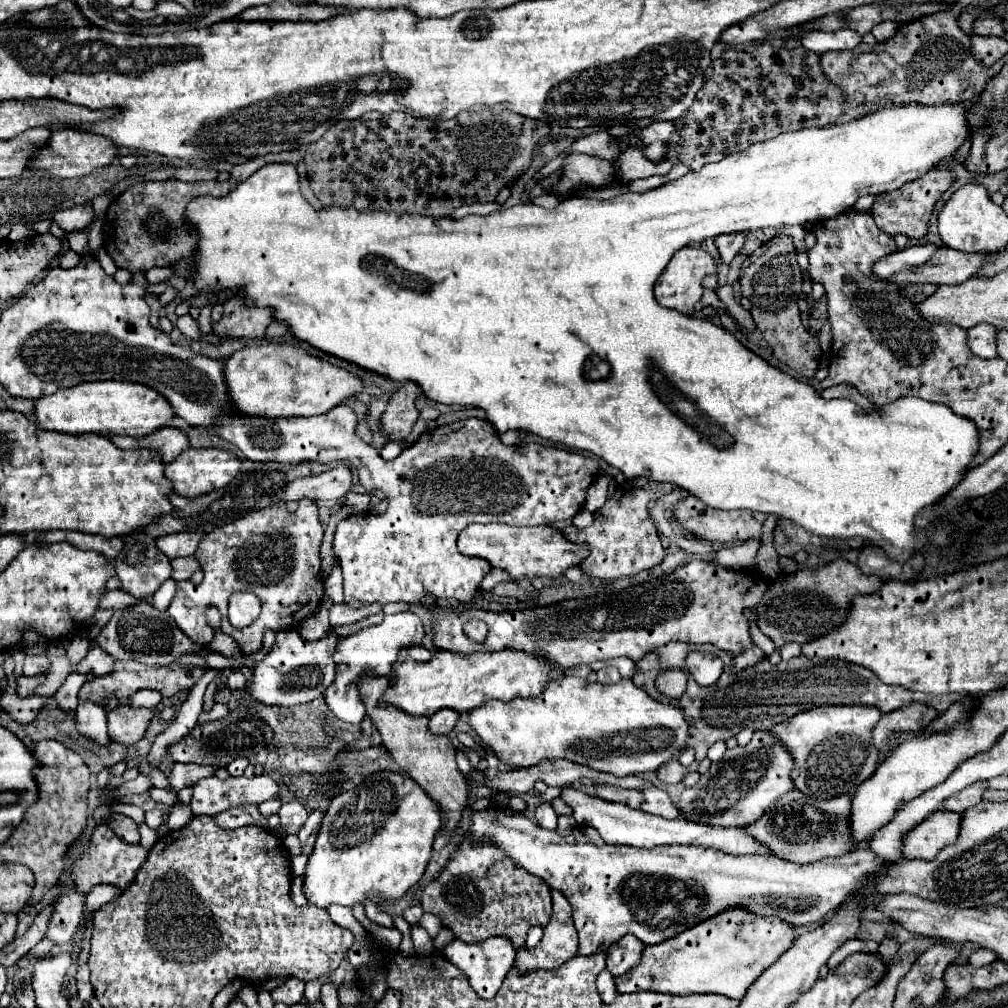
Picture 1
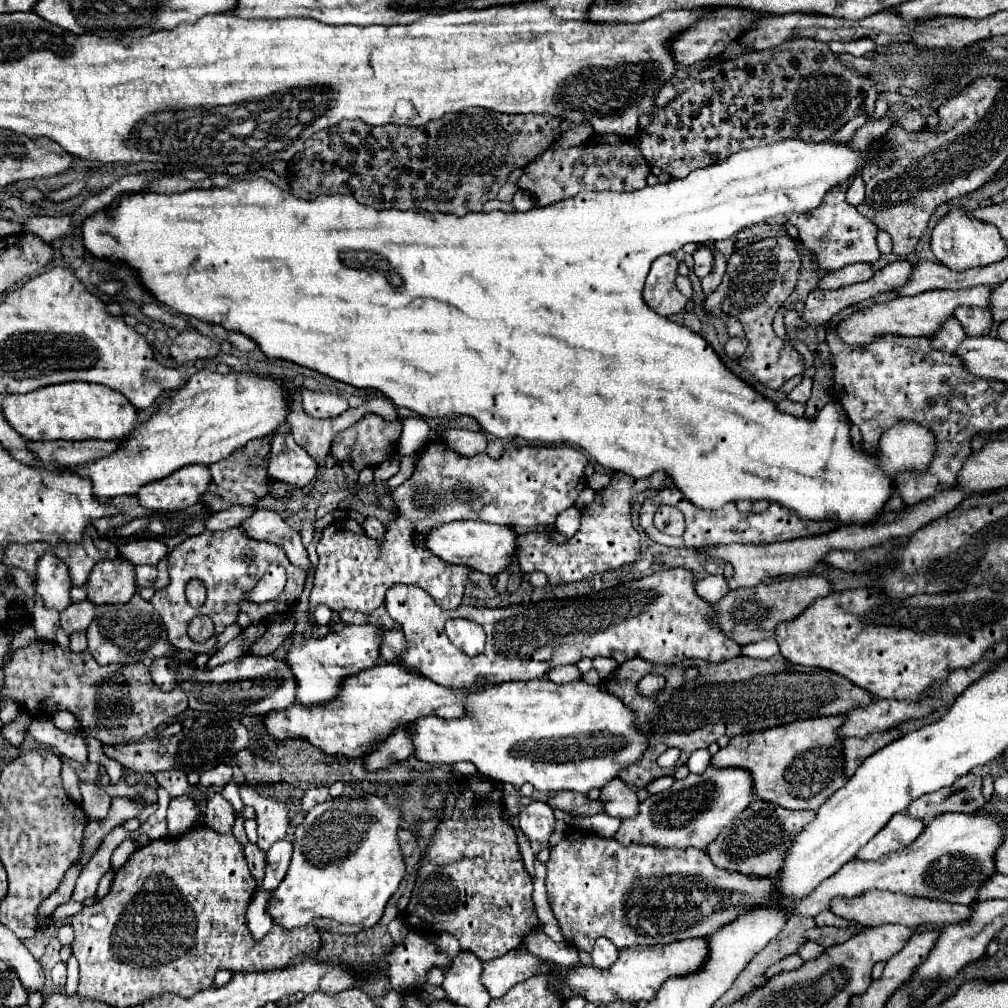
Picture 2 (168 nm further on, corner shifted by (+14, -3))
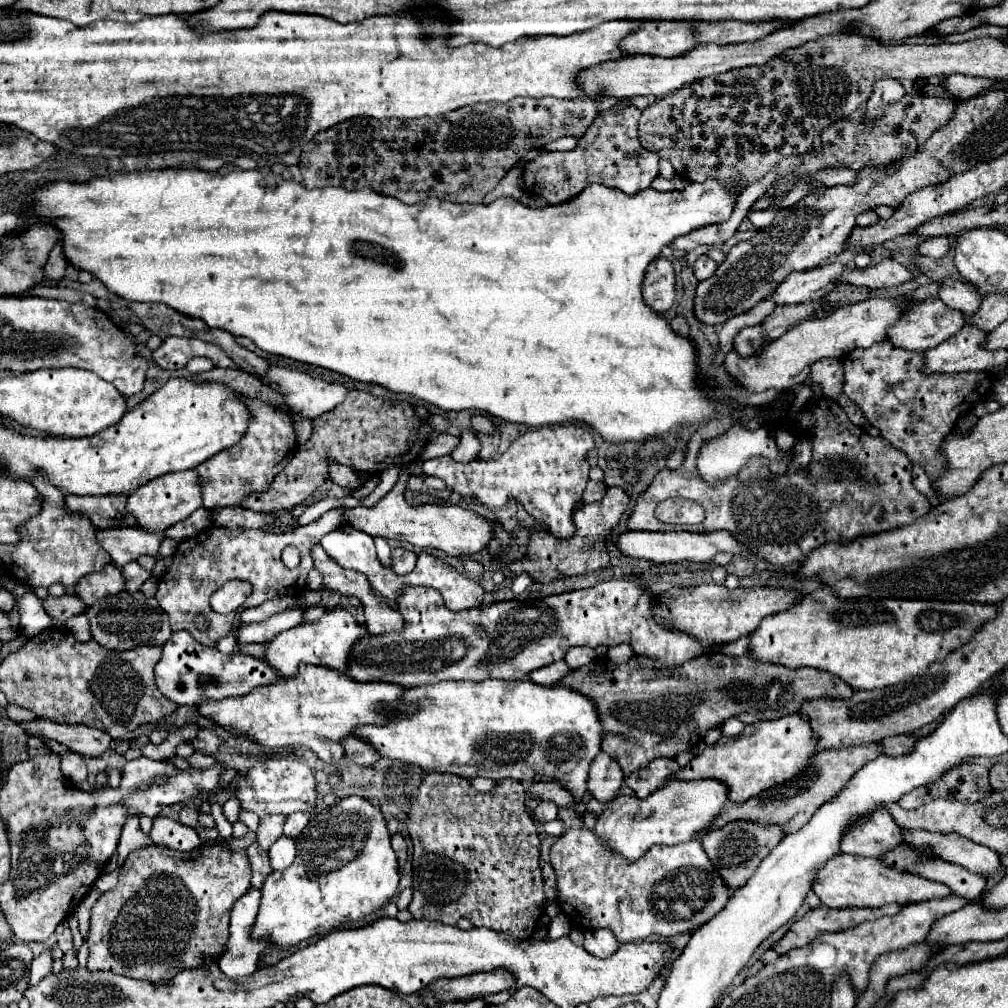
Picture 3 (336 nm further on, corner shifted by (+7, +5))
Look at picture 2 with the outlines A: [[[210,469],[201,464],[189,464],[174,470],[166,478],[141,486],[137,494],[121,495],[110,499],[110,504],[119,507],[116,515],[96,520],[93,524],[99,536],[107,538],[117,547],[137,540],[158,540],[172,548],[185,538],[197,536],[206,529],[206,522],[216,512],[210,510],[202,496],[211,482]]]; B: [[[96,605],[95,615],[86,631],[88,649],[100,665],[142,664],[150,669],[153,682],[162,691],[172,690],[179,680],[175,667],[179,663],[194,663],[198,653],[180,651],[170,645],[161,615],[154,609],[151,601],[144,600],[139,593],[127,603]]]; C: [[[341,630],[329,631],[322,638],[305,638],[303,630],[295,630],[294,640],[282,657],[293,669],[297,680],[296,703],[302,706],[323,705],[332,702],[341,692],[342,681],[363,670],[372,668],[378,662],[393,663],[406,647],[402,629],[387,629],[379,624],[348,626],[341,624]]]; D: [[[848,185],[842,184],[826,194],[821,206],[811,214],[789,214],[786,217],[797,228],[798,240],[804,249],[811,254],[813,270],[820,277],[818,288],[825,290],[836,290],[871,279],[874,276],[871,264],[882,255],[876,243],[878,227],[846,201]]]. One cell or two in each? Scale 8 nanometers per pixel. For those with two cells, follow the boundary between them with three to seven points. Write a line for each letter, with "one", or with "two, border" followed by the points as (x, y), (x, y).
A: two, border (136, 494), (138, 501), (149, 509), (185, 509), (199, 498), (201, 499)
B: two, border (179, 662), (173, 658), (159, 657), (152, 664), (151, 669)
C: two, border (386, 630), (382, 634), (379, 646), (380, 661)
D: two, border (871, 263), (866, 261), (849, 263), (825, 272), (820, 277)

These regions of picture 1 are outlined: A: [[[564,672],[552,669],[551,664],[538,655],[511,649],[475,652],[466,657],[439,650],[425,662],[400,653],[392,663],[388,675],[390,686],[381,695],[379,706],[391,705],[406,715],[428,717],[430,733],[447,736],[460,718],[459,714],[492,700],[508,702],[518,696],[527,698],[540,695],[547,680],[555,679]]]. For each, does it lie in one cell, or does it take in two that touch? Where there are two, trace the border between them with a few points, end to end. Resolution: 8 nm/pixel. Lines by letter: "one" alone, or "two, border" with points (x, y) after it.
A: two, border (459, 713), (452, 708), (440, 708), (428, 718)

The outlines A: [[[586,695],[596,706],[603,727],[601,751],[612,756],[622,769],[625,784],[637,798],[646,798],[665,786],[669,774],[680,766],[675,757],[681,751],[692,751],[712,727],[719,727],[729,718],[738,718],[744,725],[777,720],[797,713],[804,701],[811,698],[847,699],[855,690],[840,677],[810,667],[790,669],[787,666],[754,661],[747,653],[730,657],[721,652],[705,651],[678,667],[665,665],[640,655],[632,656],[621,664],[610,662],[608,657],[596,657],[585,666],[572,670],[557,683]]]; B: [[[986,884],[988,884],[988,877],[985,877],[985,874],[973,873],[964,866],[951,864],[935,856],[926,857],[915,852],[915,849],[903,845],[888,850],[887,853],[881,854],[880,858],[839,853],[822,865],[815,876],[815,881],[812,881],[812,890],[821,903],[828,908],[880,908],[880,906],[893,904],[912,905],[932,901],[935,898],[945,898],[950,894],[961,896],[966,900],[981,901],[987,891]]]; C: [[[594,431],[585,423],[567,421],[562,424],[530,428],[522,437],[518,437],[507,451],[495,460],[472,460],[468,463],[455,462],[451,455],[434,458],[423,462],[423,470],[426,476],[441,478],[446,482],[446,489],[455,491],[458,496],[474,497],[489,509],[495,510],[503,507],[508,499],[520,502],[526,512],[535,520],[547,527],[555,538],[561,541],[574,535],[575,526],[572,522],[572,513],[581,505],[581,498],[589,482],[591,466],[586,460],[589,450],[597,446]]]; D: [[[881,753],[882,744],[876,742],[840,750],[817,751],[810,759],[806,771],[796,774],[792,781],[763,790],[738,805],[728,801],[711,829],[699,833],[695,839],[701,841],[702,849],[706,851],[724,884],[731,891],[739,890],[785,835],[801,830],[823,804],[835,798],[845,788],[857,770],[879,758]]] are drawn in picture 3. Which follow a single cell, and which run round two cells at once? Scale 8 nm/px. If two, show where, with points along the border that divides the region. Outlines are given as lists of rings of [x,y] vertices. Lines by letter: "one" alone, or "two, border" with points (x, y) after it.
A: two, border (674, 758), (666, 756), (654, 757), (641, 768), (625, 776)
B: two, border (878, 859), (903, 871), (906, 870), (927, 879), (940, 881), (952, 893)
C: one
D: two, border (785, 834), (777, 825), (737, 820), (712, 829), (702, 840)

